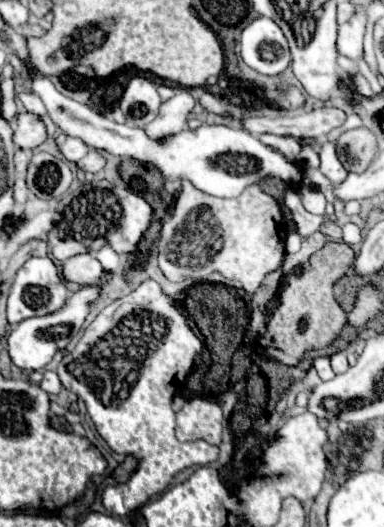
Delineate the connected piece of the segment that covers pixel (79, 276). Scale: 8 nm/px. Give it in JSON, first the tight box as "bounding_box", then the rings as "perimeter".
{"bounding_box":[61,254,113,284],"perimeter":[[[77,254],[69,258],[67,262],[63,262],[61,272],[65,280],[77,284],[93,284],[101,282],[101,278],[113,278],[113,274],[109,274],[109,270],[105,270],[101,262],[97,262],[97,258],[91,254]]]}

